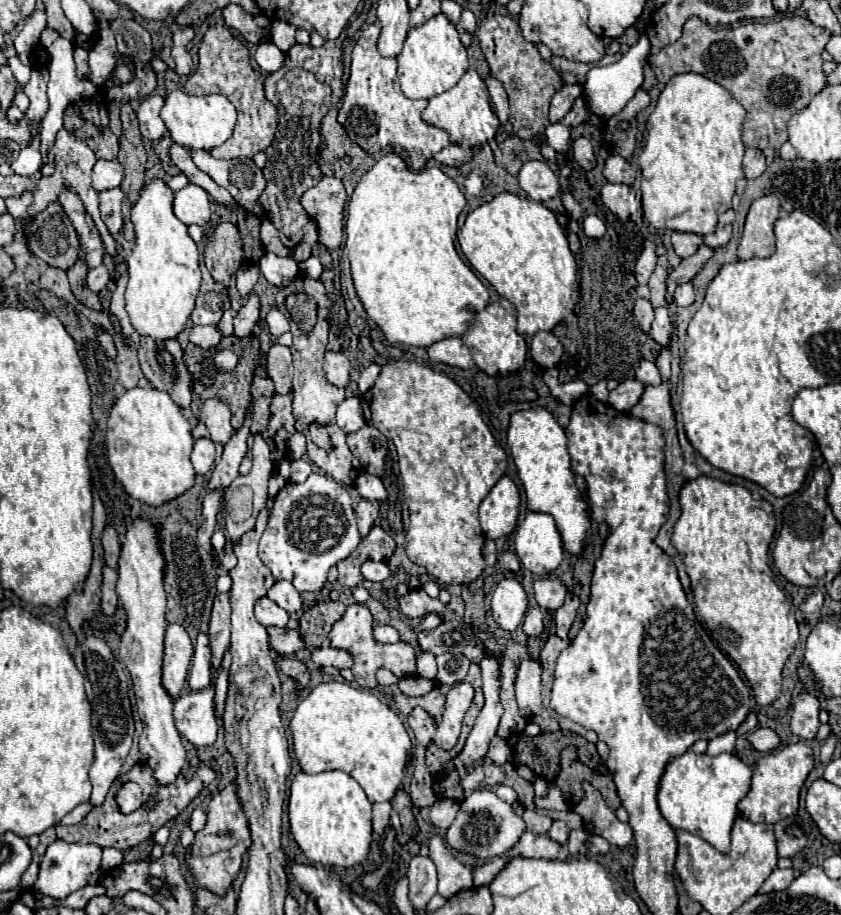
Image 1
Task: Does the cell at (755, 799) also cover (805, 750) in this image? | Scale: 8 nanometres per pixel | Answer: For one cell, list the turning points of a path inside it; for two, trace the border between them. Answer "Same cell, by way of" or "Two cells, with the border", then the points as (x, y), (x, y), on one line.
Same cell, by way of (762, 782), (768, 769)

